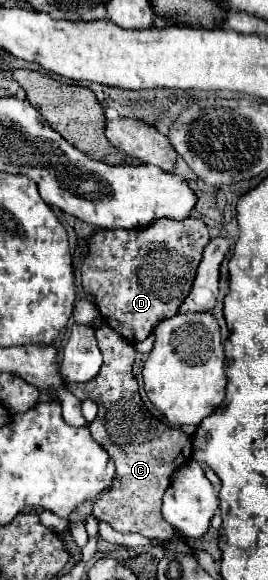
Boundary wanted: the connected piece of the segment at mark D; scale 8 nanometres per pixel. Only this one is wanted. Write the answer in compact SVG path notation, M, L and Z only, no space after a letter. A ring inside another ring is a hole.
M162 218L144 230L98 230L88 240L82 286L94 296L104 322L128 342L138 344L160 320L178 314L208 242L208 228L198 218L180 222Z

